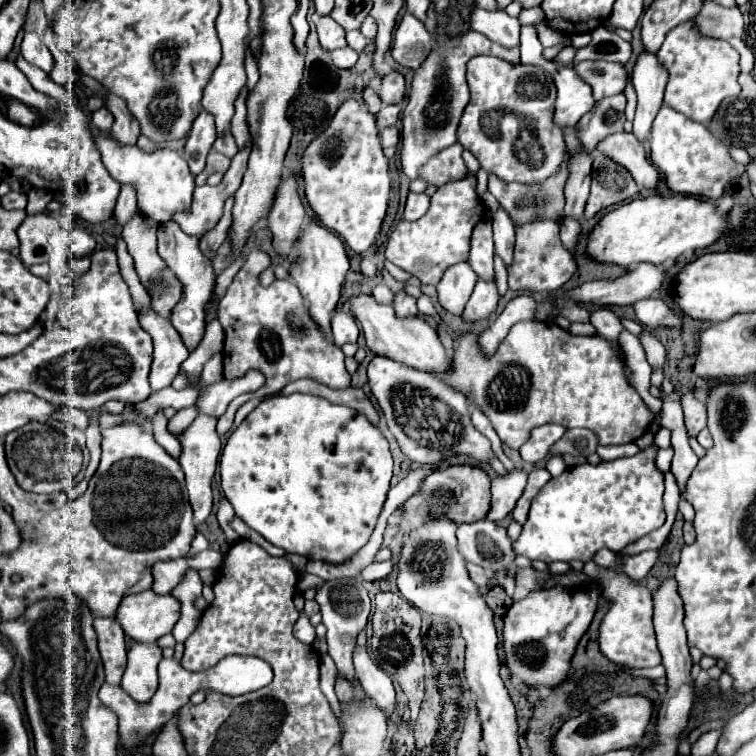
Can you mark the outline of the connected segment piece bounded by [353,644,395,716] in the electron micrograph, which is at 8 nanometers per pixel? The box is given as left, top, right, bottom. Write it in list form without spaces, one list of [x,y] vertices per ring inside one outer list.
[[[355,646],[353,664],[357,670],[357,680],[363,686],[365,694],[375,700],[387,716],[391,716],[395,710],[395,690],[391,678],[383,670],[379,670],[379,666],[369,658],[365,646]]]

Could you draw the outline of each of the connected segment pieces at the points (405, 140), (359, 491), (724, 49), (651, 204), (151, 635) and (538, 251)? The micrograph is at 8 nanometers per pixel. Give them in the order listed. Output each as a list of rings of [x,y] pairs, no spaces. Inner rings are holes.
[[[467,32],[455,40],[437,40],[437,48],[431,50],[427,60],[415,70],[415,78],[409,90],[409,102],[403,110],[403,130],[401,130],[401,164],[409,178],[417,176],[417,170],[439,150],[457,142],[457,126],[461,114],[469,102],[469,90],[465,80],[465,64],[473,56],[497,56],[511,64],[519,64],[519,48],[505,48],[487,40],[479,32]]]
[[[311,394],[263,400],[231,434],[221,454],[221,488],[235,514],[271,544],[307,560],[343,562],[367,544],[387,498],[393,472],[389,442],[363,414]],[[345,552],[345,556],[327,556]]]
[[[693,20],[669,30],[657,58],[669,72],[665,104],[685,114],[693,122],[709,124],[719,104],[727,96],[739,96],[739,54],[727,42],[701,34]]]
[[[649,196],[643,200],[633,200],[629,204],[623,204],[615,210],[611,210],[591,232],[587,252],[593,260],[605,262],[605,264],[619,264],[625,268],[631,268],[637,262],[651,262],[661,264],[667,260],[677,260],[683,252],[689,250],[703,250],[711,246],[715,240],[723,236],[723,230],[727,228],[727,218],[717,212],[717,206],[695,198],[695,196]]]
[[[145,590],[123,598],[115,618],[129,638],[153,644],[173,630],[179,614],[181,606],[173,596],[161,596],[153,590]]]
[[[533,220],[516,226],[515,256],[507,266],[509,288],[515,292],[555,292],[577,270],[575,258],[559,240],[559,224],[553,220]]]

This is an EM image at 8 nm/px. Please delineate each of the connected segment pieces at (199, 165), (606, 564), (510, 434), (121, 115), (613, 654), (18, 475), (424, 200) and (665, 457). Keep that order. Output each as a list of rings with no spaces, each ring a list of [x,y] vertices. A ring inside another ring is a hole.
[[[201,112],[193,122],[191,132],[187,134],[183,152],[183,158],[187,160],[195,176],[205,168],[205,158],[213,148],[213,142],[215,142],[215,120],[211,114]]]
[[[599,550],[593,560],[603,568],[615,568],[615,570],[619,568],[619,556],[613,554],[611,550]]]
[[[519,322],[511,328],[493,358],[485,358],[479,352],[475,334],[461,336],[451,358],[453,372],[445,376],[445,382],[475,400],[491,420],[501,442],[515,450],[529,440],[529,432],[535,426],[543,424],[561,424],[567,430],[589,428],[599,436],[599,444],[625,444],[643,436],[655,418],[641,396],[629,386],[617,350],[599,334],[573,336],[555,322]]]
[[[107,92],[107,102],[105,106],[113,112],[115,116],[115,124],[111,128],[111,136],[121,142],[121,144],[135,144],[139,138],[139,122],[135,120],[135,116],[127,110],[127,102],[119,100],[115,94]]]
[[[589,560],[583,570],[587,578],[595,578],[603,586],[603,596],[609,602],[609,610],[603,616],[603,622],[599,626],[599,650],[601,654],[615,664],[623,664],[629,668],[651,668],[661,664],[661,654],[655,642],[655,630],[653,630],[653,600],[651,590],[647,586],[641,586],[639,582],[627,578],[623,572],[611,572],[611,570],[599,570],[593,560]]]
[[[30,422],[7,434],[4,439],[4,447],[8,466],[15,474],[15,480],[19,482],[19,486],[23,490],[29,490],[29,492],[51,494],[51,492],[59,492],[59,490],[73,486],[75,480],[69,480],[69,478],[75,478],[79,474],[81,462],[83,462],[81,448],[77,446],[77,442],[73,438],[69,438],[61,430],[55,430],[51,426],[37,424],[37,422]],[[61,478],[65,478],[65,480],[61,480]],[[41,480],[55,480],[55,482],[41,482]]]
[[[409,192],[403,218],[405,220],[417,220],[419,216],[423,216],[427,212],[427,208],[429,208],[429,196],[427,194],[413,194],[413,192]]]
[[[667,448],[667,450],[659,450],[657,452],[657,466],[661,468],[661,472],[667,472],[671,468],[671,458],[673,458],[673,448]]]

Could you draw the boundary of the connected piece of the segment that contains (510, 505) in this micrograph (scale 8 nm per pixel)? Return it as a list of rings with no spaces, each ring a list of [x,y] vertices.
[[[513,470],[503,476],[495,476],[491,482],[491,512],[487,520],[503,520],[517,504],[519,496],[523,494],[527,484],[527,472],[525,470]]]

